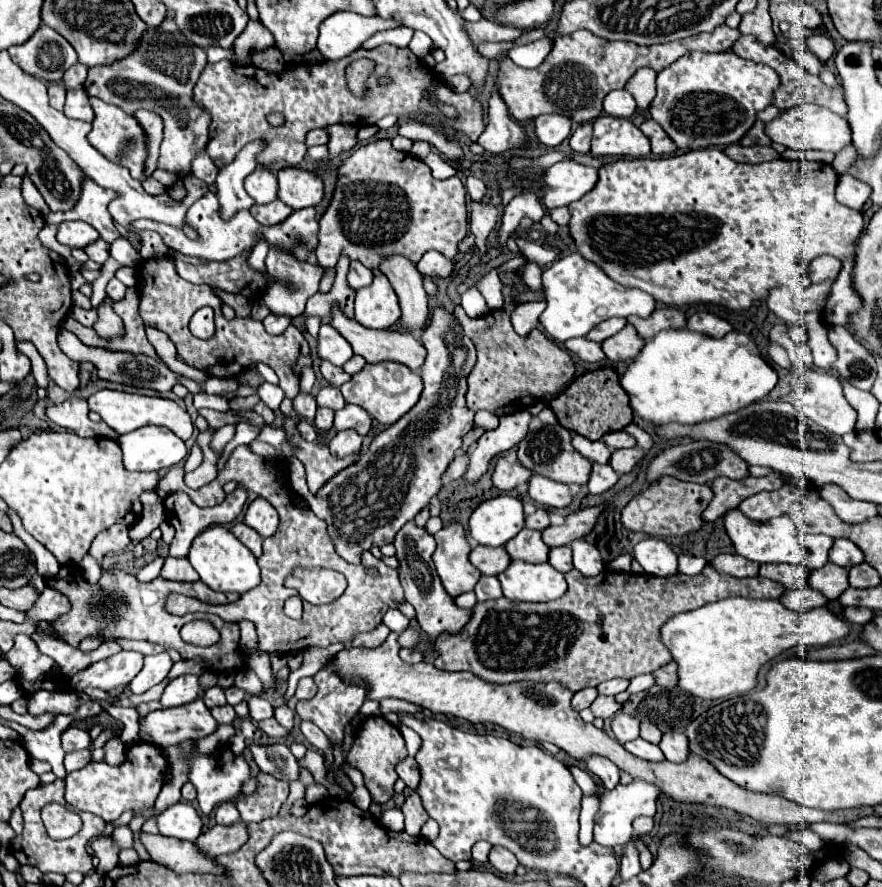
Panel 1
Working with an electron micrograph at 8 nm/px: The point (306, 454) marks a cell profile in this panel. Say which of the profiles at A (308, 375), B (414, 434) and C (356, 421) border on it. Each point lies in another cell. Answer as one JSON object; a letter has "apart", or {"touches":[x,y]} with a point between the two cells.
{"A":"apart","B":{"touches":[325,482]},"C":"apart"}

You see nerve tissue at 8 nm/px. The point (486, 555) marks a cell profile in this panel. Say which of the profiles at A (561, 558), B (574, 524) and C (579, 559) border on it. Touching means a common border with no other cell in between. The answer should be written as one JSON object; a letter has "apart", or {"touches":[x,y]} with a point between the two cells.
{"A":"apart","B":"apart","C":"apart"}

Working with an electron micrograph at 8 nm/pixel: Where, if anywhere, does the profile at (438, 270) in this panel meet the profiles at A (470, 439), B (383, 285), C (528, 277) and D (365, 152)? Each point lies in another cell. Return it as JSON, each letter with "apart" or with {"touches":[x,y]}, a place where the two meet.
{"A":"apart","B":"apart","C":"apart","D":{"touches":[438,252]}}

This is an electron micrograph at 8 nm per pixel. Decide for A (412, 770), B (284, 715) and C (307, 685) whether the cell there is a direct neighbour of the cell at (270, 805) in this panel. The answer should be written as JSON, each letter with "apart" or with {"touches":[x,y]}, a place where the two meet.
{"A":"apart","B":"apart","C":"apart"}

